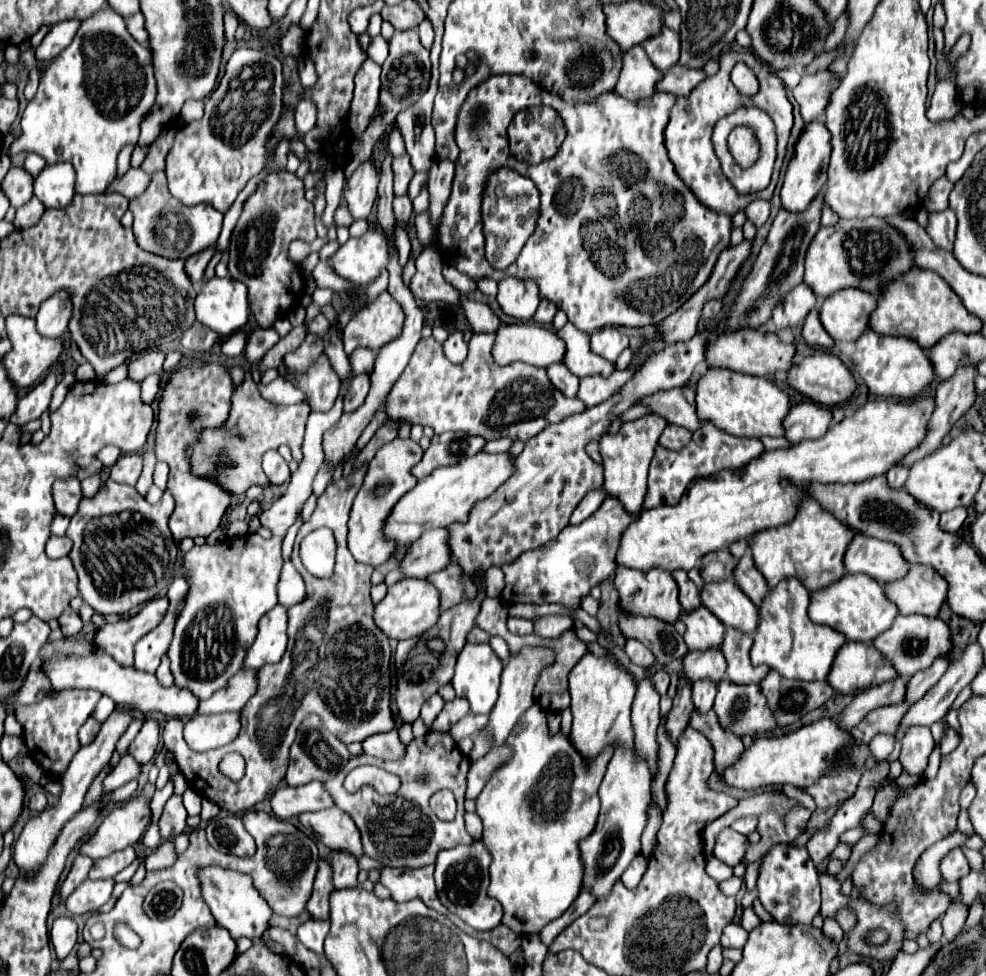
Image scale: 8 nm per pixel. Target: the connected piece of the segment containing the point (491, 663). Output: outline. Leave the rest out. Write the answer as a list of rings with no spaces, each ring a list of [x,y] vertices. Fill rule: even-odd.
[[[465,643],[457,657],[451,685],[457,697],[465,697],[469,701],[473,713],[487,715],[497,701],[501,669],[501,659],[487,643]]]

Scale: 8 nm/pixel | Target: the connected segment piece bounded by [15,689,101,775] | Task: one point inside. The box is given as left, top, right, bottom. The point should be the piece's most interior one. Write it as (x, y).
(50, 728)

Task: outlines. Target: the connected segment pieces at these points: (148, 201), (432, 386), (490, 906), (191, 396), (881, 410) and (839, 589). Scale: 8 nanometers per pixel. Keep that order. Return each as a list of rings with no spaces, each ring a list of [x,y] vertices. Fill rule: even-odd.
[[[163,171],[153,175],[151,185],[145,189],[143,195],[131,199],[129,209],[135,217],[133,233],[137,237],[137,243],[141,245],[141,249],[157,253],[161,257],[187,259],[207,247],[215,247],[217,237],[221,233],[223,213],[205,203],[195,207],[183,207],[175,197],[171,197],[167,189],[167,177]]]
[[[479,333],[469,341],[469,355],[461,365],[453,365],[443,355],[441,343],[433,337],[421,339],[409,359],[409,365],[387,395],[387,415],[417,425],[429,425],[435,435],[445,431],[463,431],[481,435],[487,441],[511,437],[529,441],[541,429],[585,411],[579,399],[563,397],[547,377],[545,369],[525,363],[497,365],[491,355],[495,333]]]
[[[475,841],[471,847],[453,847],[453,849],[441,851],[435,861],[435,883],[437,883],[439,901],[449,909],[449,913],[457,915],[463,923],[479,931],[489,931],[497,927],[503,917],[501,903],[487,897],[489,863],[491,863],[491,857],[483,841]]]
[[[219,363],[205,365],[179,365],[167,379],[159,395],[159,417],[155,431],[155,453],[159,461],[169,465],[169,483],[167,489],[175,499],[175,511],[169,519],[169,529],[175,541],[185,537],[207,537],[213,533],[233,501],[233,493],[225,491],[213,477],[195,475],[191,471],[191,461],[185,455],[185,449],[199,441],[205,429],[225,427],[231,411],[231,397],[235,385],[227,367]]]
[[[919,397],[909,403],[895,401],[895,399],[875,399],[867,401],[859,407],[851,417],[845,417],[841,423],[835,423],[821,439],[803,441],[793,445],[791,449],[777,449],[765,451],[759,459],[751,461],[741,473],[731,475],[729,471],[717,473],[717,477],[695,481],[683,495],[683,499],[673,507],[655,507],[643,509],[643,513],[625,529],[621,537],[621,547],[617,551],[617,565],[637,569],[637,571],[651,571],[651,569],[693,569],[697,561],[711,551],[729,547],[737,539],[747,539],[757,531],[767,527],[781,525],[793,519],[797,503],[805,499],[803,485],[819,481],[819,483],[849,483],[849,481],[865,481],[877,475],[887,473],[893,465],[897,465],[905,455],[917,449],[927,433],[929,433],[929,417],[933,415],[935,399]],[[789,479],[789,487],[781,487],[779,481]]]
[[[845,573],[839,581],[813,591],[809,603],[809,617],[813,623],[829,625],[835,631],[843,633],[849,641],[863,641],[863,643],[871,643],[873,637],[889,629],[897,613],[899,613],[897,607],[885,599],[883,585],[867,575]]]

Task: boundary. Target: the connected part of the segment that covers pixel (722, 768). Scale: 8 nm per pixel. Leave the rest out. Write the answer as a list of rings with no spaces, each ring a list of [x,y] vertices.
[[[709,711],[709,715],[701,717],[699,713],[691,715],[691,723],[693,729],[697,729],[699,733],[705,733],[705,737],[711,741],[713,749],[715,749],[715,771],[717,773],[725,773],[733,763],[737,763],[741,759],[743,753],[743,743],[741,739],[733,737],[731,733],[725,733],[719,723],[717,723],[717,715],[713,711]]]

